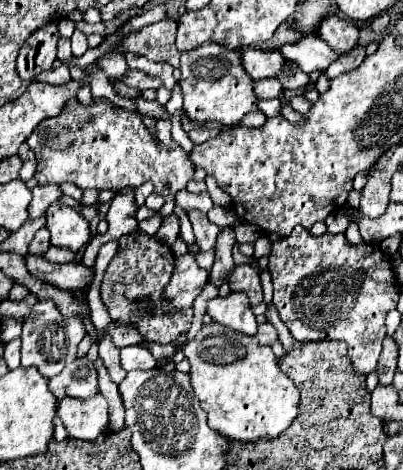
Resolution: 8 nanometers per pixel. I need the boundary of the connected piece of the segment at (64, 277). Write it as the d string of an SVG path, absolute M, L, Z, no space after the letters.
M26 254L26 268L30 274L34 274L40 280L46 280L48 284L54 284L58 288L66 288L66 290L88 290L90 282L92 282L92 270L82 266L82 264L56 264L56 262L48 262L42 256L34 256L34 254Z

